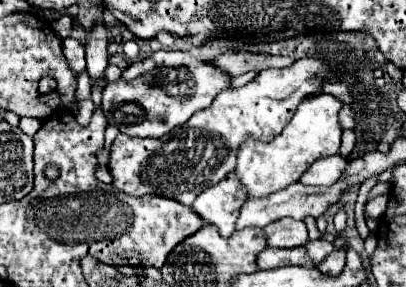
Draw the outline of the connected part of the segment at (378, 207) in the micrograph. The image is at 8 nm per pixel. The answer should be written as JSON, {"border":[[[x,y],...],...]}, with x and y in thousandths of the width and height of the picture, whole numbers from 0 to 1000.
{"border":[[[929,683],[919,697],[904,697],[904,711],[899,711],[899,753],[919,760],[919,767],[933,767],[943,753],[948,725],[953,725],[953,683]]]}

